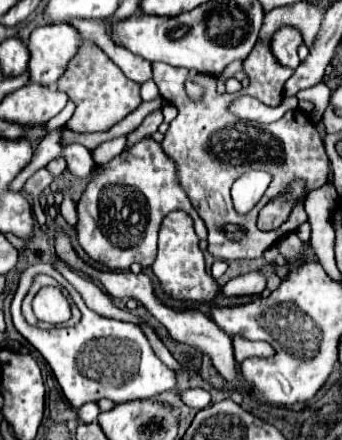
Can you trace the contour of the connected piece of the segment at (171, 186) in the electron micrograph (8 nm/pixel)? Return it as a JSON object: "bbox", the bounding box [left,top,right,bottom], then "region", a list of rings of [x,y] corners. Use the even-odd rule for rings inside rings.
{"bbox":[77,137,207,269],"region":[[[143,137],[139,143],[125,149],[121,155],[113,157],[109,163],[99,165],[97,175],[91,177],[87,189],[83,191],[79,203],[77,203],[77,239],[79,245],[85,249],[85,253],[103,263],[109,269],[129,269],[131,263],[141,263],[143,267],[153,265],[157,255],[157,233],[161,227],[161,221],[171,211],[187,211],[191,213],[195,221],[195,231],[199,239],[207,239],[207,227],[203,219],[197,215],[195,207],[187,199],[187,193],[183,191],[179,183],[179,171],[173,159],[167,159],[161,143],[157,143],[151,137]]]}

